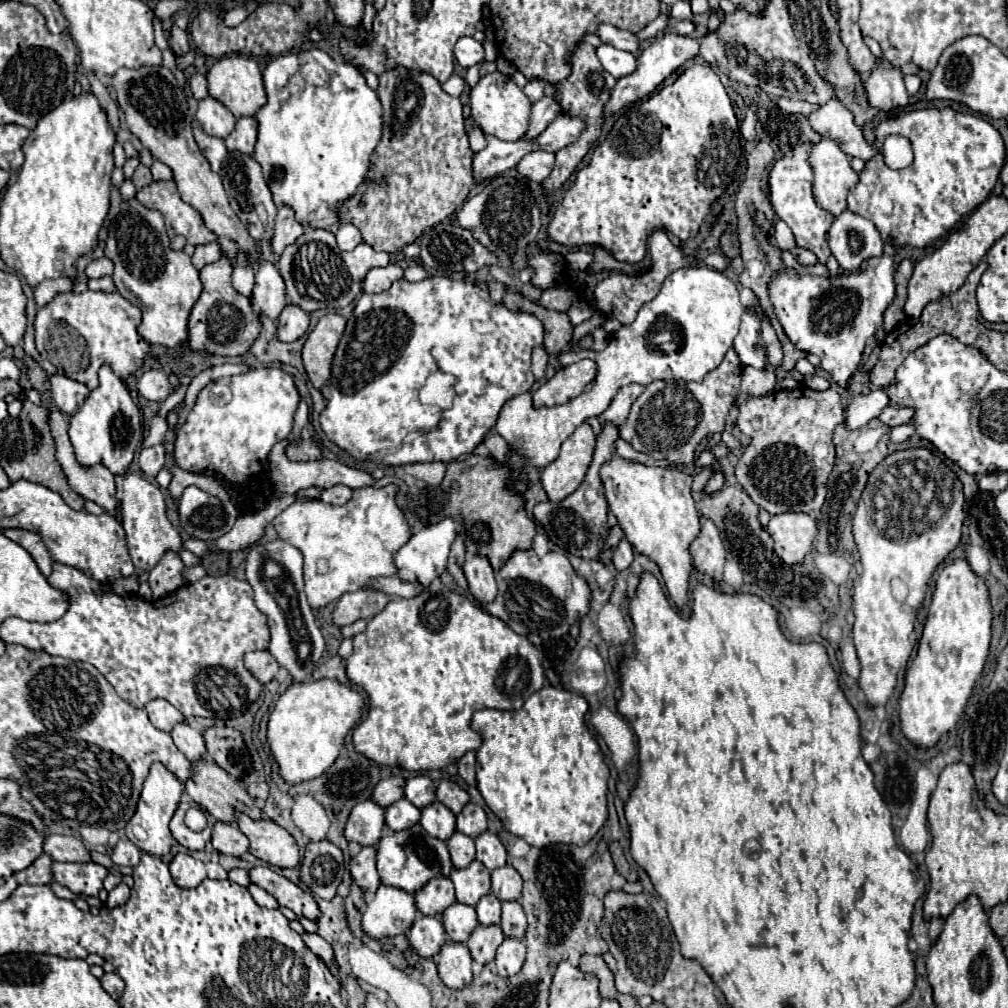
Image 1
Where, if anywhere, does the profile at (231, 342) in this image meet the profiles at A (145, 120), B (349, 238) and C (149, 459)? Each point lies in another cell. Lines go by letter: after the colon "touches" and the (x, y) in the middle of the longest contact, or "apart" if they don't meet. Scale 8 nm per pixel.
A: touches (227, 260)
B: apart
C: apart

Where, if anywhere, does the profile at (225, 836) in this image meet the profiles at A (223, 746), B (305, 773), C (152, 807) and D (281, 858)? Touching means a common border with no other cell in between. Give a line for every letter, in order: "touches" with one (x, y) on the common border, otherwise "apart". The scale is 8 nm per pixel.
A: apart
B: apart
C: apart
D: touches (244, 835)

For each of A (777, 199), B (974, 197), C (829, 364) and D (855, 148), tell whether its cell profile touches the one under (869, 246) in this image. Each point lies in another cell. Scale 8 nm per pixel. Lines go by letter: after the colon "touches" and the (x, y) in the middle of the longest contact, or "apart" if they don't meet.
A: touches (827, 236)
B: touches (867, 219)
C: touches (879, 255)
D: apart

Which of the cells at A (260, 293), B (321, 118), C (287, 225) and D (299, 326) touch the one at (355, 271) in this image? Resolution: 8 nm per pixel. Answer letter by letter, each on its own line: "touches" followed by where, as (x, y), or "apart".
A: touches (283, 282)
B: touches (321, 228)
C: touches (290, 244)
D: touches (299, 306)

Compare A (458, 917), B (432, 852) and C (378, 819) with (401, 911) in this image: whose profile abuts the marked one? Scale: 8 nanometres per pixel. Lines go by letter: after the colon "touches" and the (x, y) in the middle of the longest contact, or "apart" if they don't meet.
A: apart
B: touches (397, 887)
C: apart

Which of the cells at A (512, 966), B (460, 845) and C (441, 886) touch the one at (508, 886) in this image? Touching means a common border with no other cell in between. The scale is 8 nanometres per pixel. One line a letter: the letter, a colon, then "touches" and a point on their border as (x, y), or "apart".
A: apart
B: apart
C: apart

